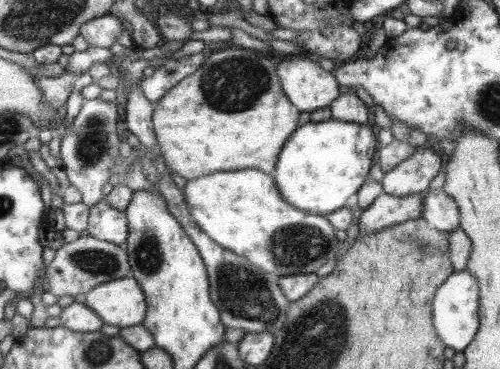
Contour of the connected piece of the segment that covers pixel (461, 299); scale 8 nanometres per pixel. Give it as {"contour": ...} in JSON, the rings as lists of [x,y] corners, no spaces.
{"contour":[[[468,270],[454,271],[448,282],[440,286],[440,294],[436,294],[436,302],[432,304],[432,316],[436,318],[436,330],[440,330],[440,338],[448,342],[450,348],[462,352],[473,341],[480,326],[479,322],[480,286]]]}

